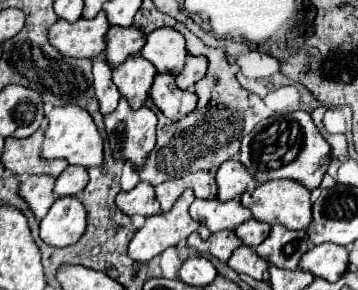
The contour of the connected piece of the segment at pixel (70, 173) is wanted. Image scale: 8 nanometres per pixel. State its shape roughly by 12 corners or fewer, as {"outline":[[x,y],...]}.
{"outline":[[68,166],[54,186],[56,196],[76,196],[86,188],[88,170]]}

